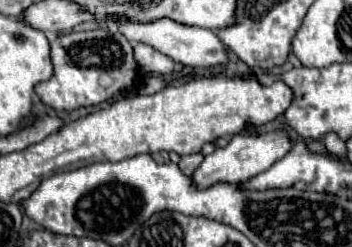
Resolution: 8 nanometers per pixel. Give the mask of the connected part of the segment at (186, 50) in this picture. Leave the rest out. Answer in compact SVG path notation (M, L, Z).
M163 18L161 22L153 22L153 24L137 24L137 22L123 22L121 32L125 34L125 38L129 42L143 42L153 46L155 50L167 54L169 58L173 58L175 62L181 62L189 68L211 68L217 64L227 64L229 56L227 56L227 46L219 40L219 36L213 30L207 28L195 28L195 26L181 26L169 18Z

